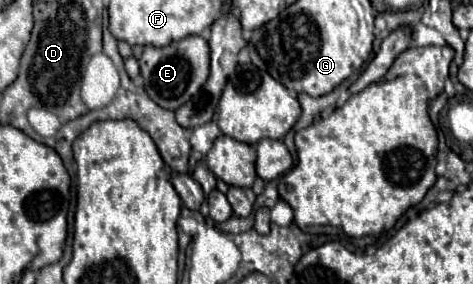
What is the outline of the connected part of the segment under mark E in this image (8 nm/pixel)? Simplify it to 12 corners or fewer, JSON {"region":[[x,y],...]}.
{"region":[[207,42],[145,46],[145,90],[177,110],[209,76]]}

